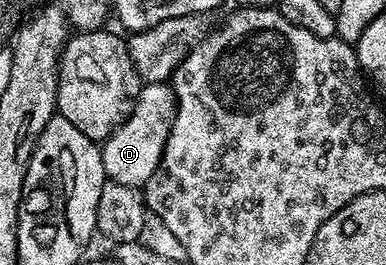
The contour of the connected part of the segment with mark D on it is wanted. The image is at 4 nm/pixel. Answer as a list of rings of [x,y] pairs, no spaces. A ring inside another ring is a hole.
[[[158,82],[141,84],[139,93],[135,94],[131,102],[130,112],[102,143],[100,154],[105,178],[123,185],[142,187],[146,184],[150,175],[154,175],[154,171],[160,165],[175,114],[176,97],[172,93],[171,84]]]

